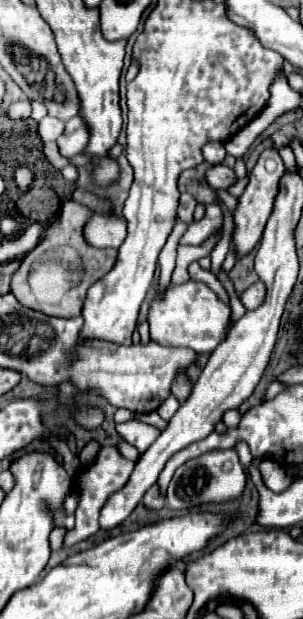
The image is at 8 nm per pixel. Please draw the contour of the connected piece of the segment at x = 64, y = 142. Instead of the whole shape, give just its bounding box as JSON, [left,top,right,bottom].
[58,116,88,156]

